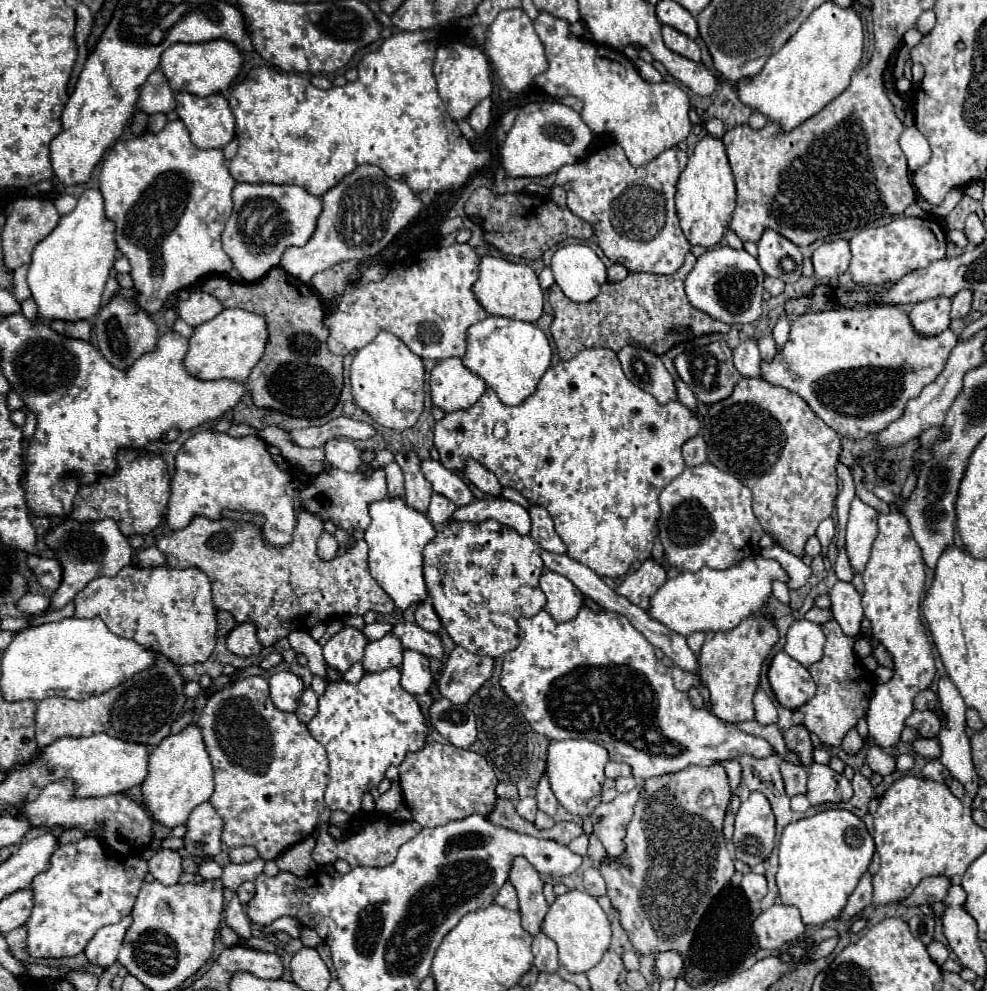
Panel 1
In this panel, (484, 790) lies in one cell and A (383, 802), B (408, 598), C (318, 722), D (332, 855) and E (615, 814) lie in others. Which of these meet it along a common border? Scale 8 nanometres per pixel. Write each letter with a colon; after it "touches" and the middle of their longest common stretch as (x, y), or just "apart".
A: touches (402, 794)
B: apart
C: touches (411, 751)
D: touches (418, 823)
E: apart

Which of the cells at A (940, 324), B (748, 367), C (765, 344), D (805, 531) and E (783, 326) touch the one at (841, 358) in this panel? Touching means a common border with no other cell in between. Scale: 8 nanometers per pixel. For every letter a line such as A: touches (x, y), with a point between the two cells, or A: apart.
A: touches (919, 334)
B: touches (760, 368)
C: touches (771, 360)
D: touches (805, 401)
E: touches (788, 337)

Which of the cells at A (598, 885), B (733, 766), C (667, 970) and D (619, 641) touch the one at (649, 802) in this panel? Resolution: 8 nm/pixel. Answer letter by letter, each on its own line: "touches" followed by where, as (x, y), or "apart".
A: touches (604, 881)
B: touches (726, 776)
C: touches (670, 950)
D: touches (681, 770)

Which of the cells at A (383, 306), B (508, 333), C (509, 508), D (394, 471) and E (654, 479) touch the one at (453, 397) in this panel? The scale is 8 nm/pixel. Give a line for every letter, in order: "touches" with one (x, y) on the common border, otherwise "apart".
A: touches (450, 356)
B: touches (473, 372)
C: apart
D: apart
E: touches (470, 405)

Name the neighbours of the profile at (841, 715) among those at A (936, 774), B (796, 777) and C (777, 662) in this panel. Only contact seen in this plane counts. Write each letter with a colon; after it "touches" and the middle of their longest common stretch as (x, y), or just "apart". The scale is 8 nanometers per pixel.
A: apart
B: apart
C: touches (815, 688)

